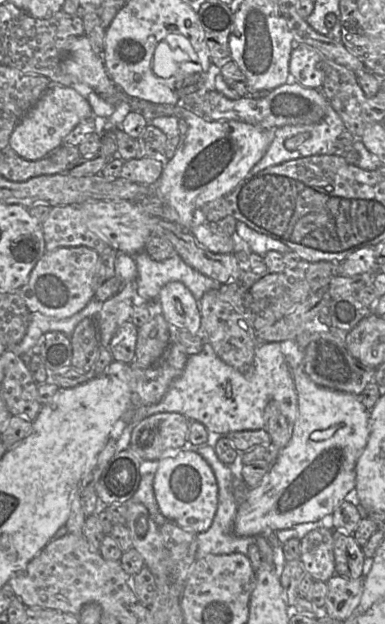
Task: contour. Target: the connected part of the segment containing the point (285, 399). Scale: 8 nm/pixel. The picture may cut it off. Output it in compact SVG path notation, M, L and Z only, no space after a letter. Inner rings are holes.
M205 342L198 354L188 357L183 373L170 385L160 402L137 407L132 421L123 428L116 441L116 452L129 448L133 429L151 415L179 413L190 421L202 423L209 433L227 436L231 432L265 429L264 411L270 402L275 402L293 426L297 419L297 394L280 342L259 343L253 366L246 373L224 363Z

